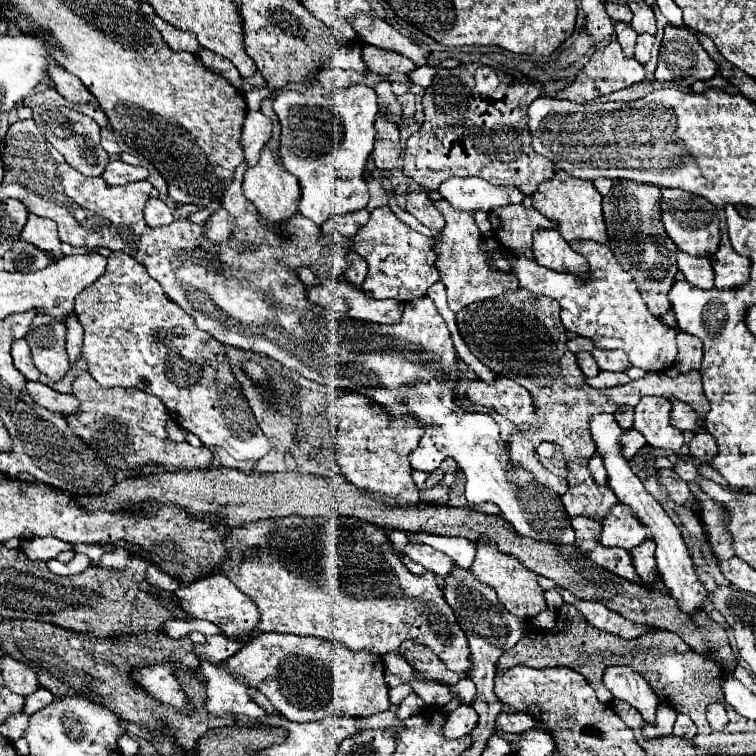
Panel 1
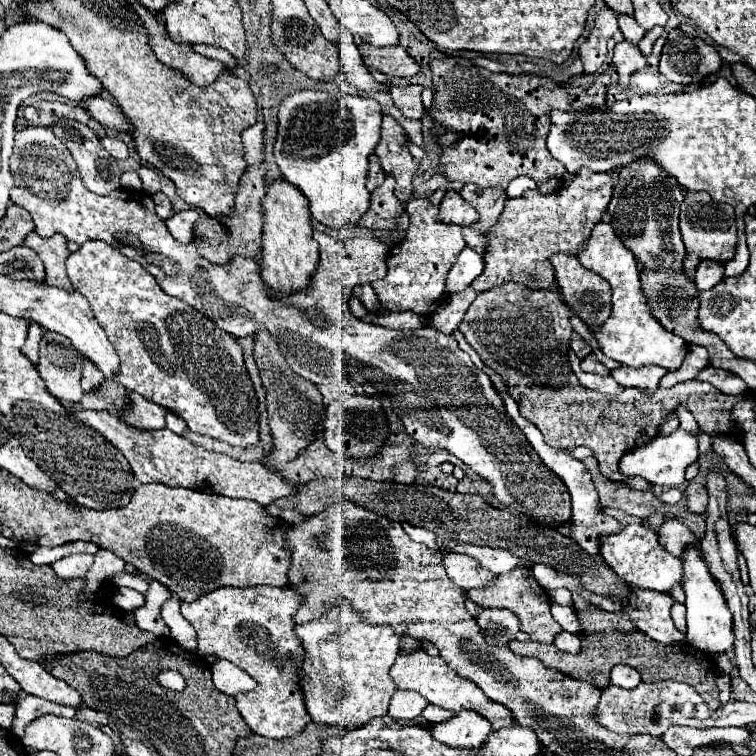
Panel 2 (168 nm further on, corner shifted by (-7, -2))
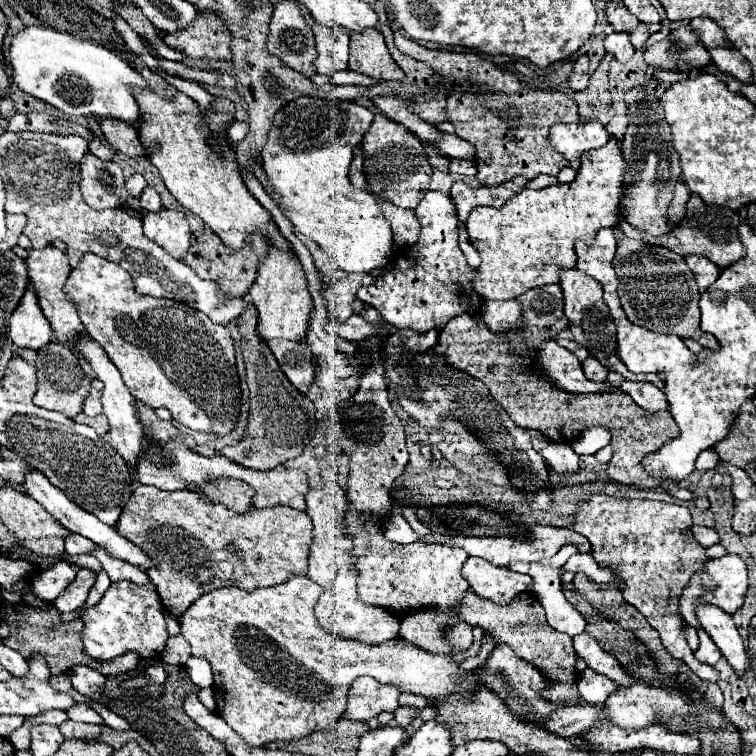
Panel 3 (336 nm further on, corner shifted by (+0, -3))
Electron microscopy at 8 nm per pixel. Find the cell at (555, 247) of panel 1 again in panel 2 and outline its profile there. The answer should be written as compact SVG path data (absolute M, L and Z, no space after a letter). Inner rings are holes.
M556 254L552 256L552 264L554 264L554 270L556 270L556 282L560 286L560 292L564 296L564 302L574 310L574 314L588 326L588 328L598 328L604 324L604 320L610 318L610 312L612 312L612 306L610 306L610 286L608 282L586 270L580 260L576 256L562 256L562 254Z

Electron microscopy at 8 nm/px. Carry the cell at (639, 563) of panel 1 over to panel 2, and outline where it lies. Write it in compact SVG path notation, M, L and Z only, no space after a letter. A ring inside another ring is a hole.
M668 520L658 534L658 540L662 544L662 548L666 552L670 552L672 556L680 556L684 546L688 546L688 542L696 542L694 532L680 520Z

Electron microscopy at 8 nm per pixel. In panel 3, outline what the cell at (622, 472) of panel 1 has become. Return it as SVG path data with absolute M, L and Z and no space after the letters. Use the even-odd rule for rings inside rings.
M699 599L695 603L695 617L701 625L701 629L713 639L713 643L719 647L723 657L729 661L729 665L743 675L747 669L747 657L745 657L745 647L743 639L737 633L737 627L731 619L729 613L723 609L707 603L705 599Z

